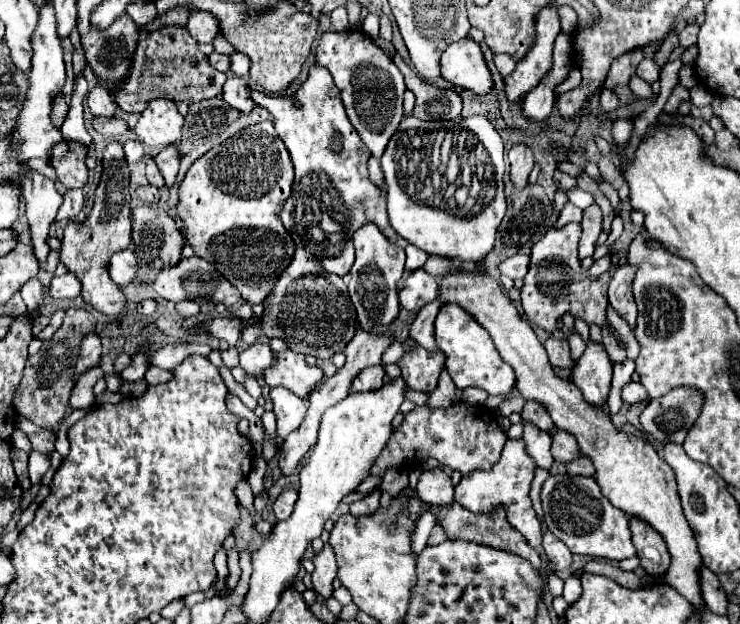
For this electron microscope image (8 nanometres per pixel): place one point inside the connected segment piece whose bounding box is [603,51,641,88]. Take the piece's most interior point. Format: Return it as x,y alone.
621,70

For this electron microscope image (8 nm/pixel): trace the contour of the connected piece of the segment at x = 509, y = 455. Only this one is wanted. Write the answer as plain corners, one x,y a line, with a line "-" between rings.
507,439
505,447
503,447
503,453
501,453
501,459
499,459
497,465
493,465
491,471
473,471
473,473
463,475
463,479
455,487
455,501
461,507
469,509
471,513
491,513
493,509
503,507
505,513
507,513
509,525
513,525
513,529
517,529
529,541
529,545
533,545
533,549
537,549
539,557
545,561
549,591
551,591
553,597
559,597
563,593
563,581
551,569
551,563
549,563
547,553
545,553
543,543
541,543
541,523
537,521
535,511
531,507
531,499
529,499
529,489
531,489
533,475
535,475
535,463
525,453
523,439

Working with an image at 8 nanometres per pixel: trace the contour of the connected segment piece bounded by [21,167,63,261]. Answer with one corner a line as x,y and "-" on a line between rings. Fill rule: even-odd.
27,167
25,177
21,177
23,199
27,205
27,219
31,227
31,239
35,255
39,261
45,261
49,247
45,243
49,225
55,221
55,213
63,203
63,195
55,189
55,183
41,173
35,173

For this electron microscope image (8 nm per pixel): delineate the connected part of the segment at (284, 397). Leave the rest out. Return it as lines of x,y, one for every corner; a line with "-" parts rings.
275,387
271,389
271,399
273,411
277,415
277,435
287,437
305,419
305,411
309,409
309,397
297,397
285,387

